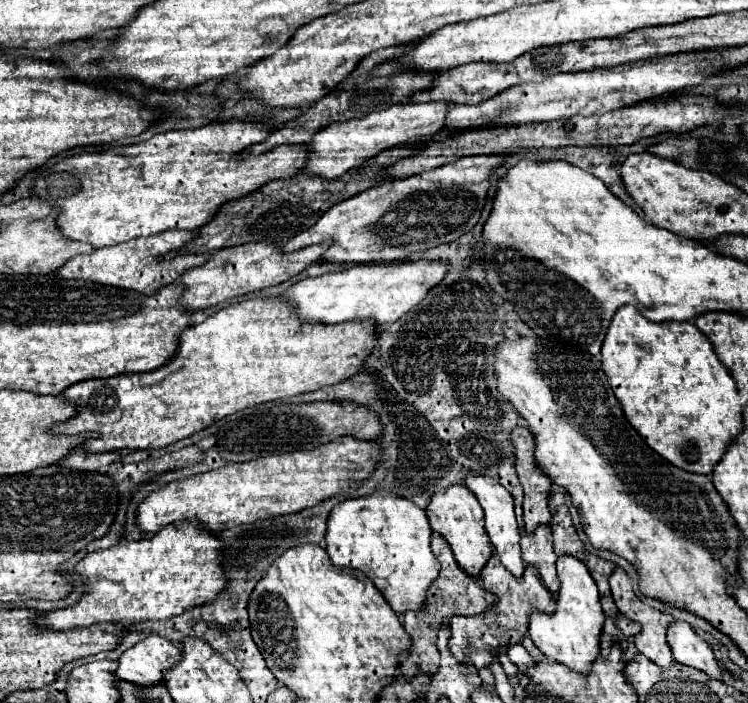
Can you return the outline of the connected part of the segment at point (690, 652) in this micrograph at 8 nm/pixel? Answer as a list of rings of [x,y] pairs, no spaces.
[[[675,621],[673,627],[669,627],[667,631],[667,639],[677,663],[705,671],[713,679],[721,679],[721,671],[717,667],[711,647],[693,631],[691,625]]]

